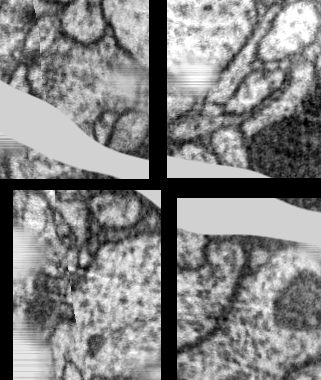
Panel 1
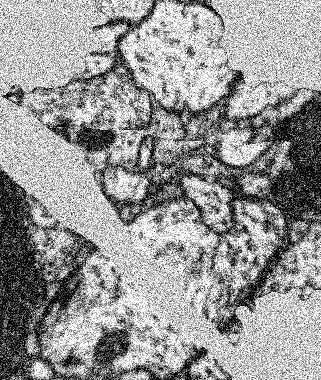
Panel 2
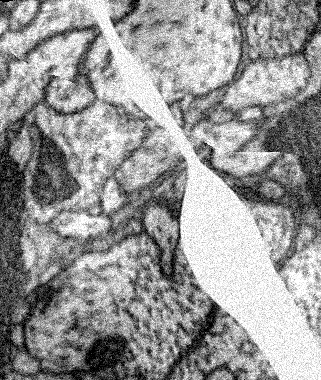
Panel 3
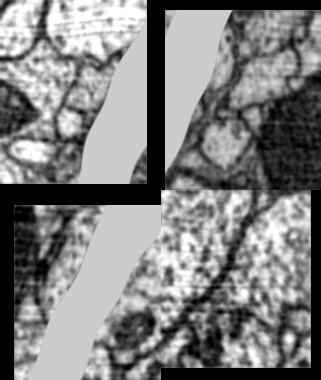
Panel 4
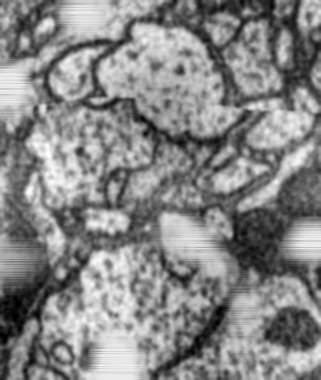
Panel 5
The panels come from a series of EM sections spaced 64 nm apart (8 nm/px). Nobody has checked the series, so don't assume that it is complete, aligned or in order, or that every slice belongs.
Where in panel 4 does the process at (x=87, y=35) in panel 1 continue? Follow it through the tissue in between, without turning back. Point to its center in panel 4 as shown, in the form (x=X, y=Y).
(x=14, y=35)

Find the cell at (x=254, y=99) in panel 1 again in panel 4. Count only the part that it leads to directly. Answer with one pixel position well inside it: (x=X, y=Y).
(x=224, y=143)

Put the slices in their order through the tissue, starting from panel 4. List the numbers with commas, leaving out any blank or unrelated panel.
4, 3, 2, 5, 1

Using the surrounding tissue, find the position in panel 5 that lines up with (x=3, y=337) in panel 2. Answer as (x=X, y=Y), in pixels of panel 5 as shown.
(x=8, y=312)

